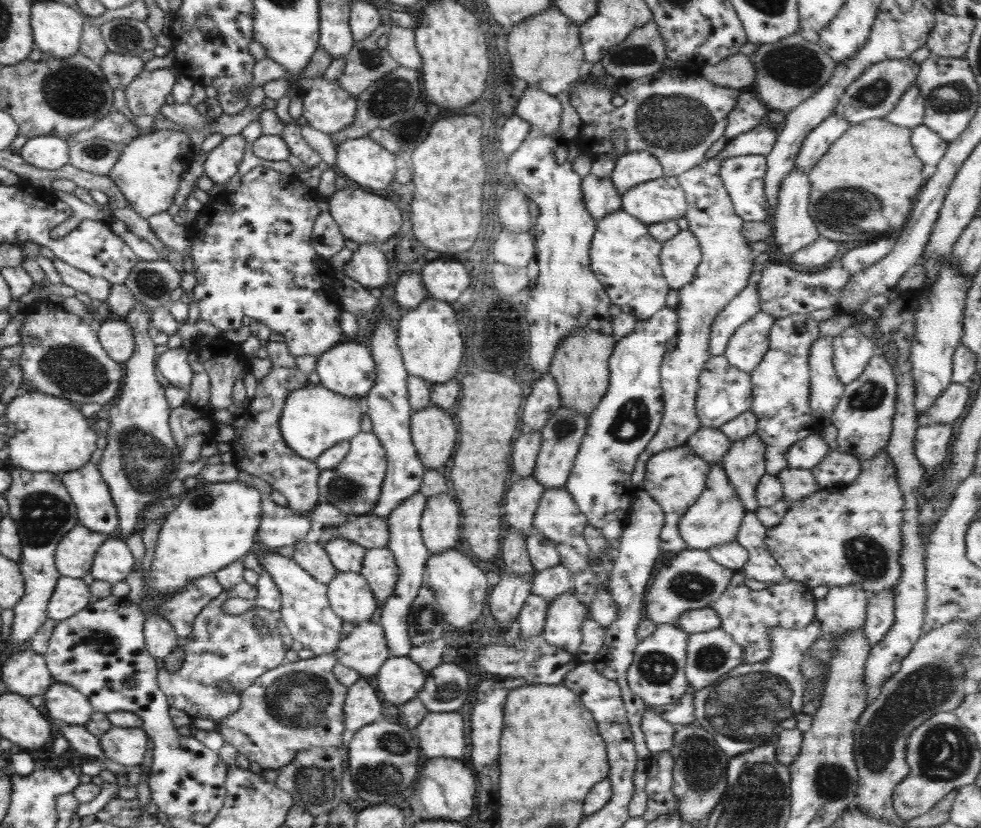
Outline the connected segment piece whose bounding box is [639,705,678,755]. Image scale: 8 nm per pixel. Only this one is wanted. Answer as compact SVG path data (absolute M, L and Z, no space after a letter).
M645 705L642 719L639 722L639 730L642 732L645 748L651 755L668 752L672 746L672 738L678 725L669 724L659 718L653 711L651 705Z

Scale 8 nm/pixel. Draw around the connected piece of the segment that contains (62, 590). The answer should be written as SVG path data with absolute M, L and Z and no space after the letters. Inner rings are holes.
M59 575L46 605L46 616L56 622L66 620L85 608L89 597L88 586L82 579Z

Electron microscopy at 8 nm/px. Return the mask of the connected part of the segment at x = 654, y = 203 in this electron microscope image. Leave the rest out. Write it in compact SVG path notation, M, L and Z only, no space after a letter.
M663 175L620 194L620 210L647 225L681 218L686 211L686 200L676 177Z

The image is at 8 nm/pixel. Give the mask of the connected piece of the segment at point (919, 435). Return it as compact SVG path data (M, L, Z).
M928 424L916 428L912 442L913 454L924 473L931 475L935 466L942 464L949 440L951 425Z

